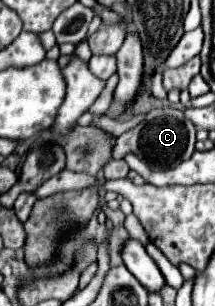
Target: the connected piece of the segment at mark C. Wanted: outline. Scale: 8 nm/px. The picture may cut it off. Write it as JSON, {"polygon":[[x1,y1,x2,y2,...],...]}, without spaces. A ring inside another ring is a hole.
{"polygon":[[158,107,158,109,152,109,138,127,134,127,132,131,116,139,112,155,120,159,126,153,136,153,150,167,168,169,168,167,176,167,178,163,186,161,196,151,194,143,196,143,196,129,190,121,184,119,184,113,174,107]]}

